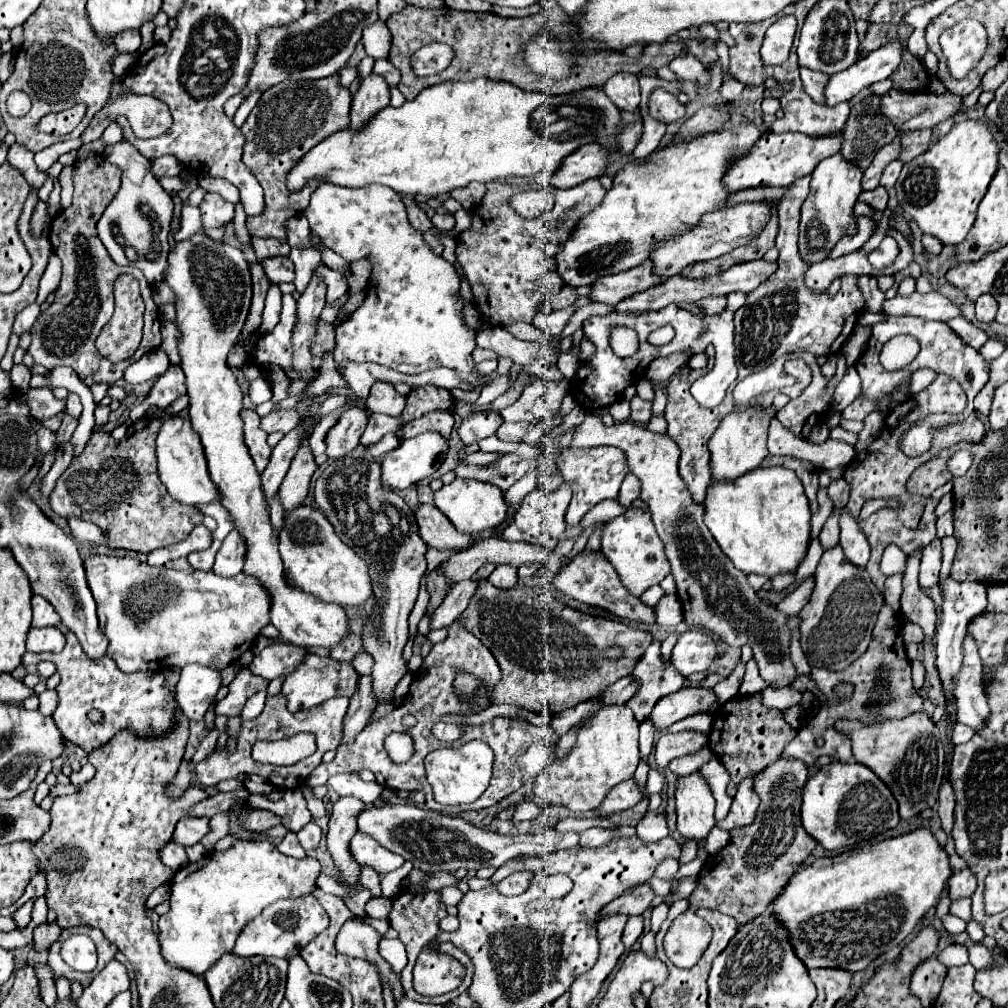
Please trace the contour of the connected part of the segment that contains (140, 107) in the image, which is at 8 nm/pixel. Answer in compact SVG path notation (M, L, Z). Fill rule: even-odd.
M114 77L110 99L108 99L108 103L94 115L94 119L92 119L90 127L88 127L88 131L84 131L84 135L82 135L82 141L84 141L84 143L90 143L90 141L100 139L100 135L102 135L104 129L112 123L112 119L118 119L120 115L128 117L130 125L134 127L134 133L136 133L140 139L148 139L148 137L162 135L162 133L168 131L168 127L172 125L172 117L168 115L168 107L164 107L164 103L160 103L158 99L152 99L152 97L134 95L132 91L128 91L128 95L126 95L122 81L124 81L124 77Z

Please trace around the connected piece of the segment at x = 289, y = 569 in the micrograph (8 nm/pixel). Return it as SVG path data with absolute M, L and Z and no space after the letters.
M300 505L286 515L280 537L280 555L284 561L284 573L290 583L296 583L316 597L336 605L360 607L372 597L372 585L368 579L368 565L332 531L332 523L322 515L318 507Z

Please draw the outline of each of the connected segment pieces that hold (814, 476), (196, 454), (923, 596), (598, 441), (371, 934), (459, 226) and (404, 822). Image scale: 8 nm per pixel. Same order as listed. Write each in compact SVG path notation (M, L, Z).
M768 455L764 461L762 461L762 467L774 467L774 465L782 465L786 469L792 469L798 479L802 481L804 485L804 491L806 491L806 497L808 497L808 503L810 503L810 509L812 513L818 511L818 503L816 503L816 491L818 491L818 469L808 463L808 461L800 461L796 457L776 457L776 455Z
M158 409L154 417L160 419L160 431L156 437L156 457L158 457L158 477L166 485L168 493L186 505L200 505L218 499L218 491L208 477L208 467L204 463L204 451L200 447L200 439L188 419L178 417L176 413L168 413L166 409Z
M920 551L914 559L908 559L908 567L904 573L904 591L902 591L902 609L900 615L904 621L918 623L924 631L924 639L932 639L936 633L936 605L928 597L924 589L918 585L918 563L920 563Z
M588 413L586 419L580 425L580 431L576 431L576 449L578 447L596 447L596 445L614 445L626 453L630 471L640 479L640 499L650 507L652 523L656 527L656 533L666 545L666 557L672 565L672 575L676 579L676 595L684 609L684 623L690 629L704 629L720 637L728 647L740 649L744 645L752 647L754 661L758 663L760 677L768 681L770 687L788 687L798 677L792 661L790 661L790 627L788 627L788 615L780 613L776 607L768 607L758 597L758 591L752 589L746 581L746 573L734 567L734 563L720 551L718 543L714 541L712 533L704 525L704 507L698 503L692 503L692 497L684 491L684 481L680 481L680 475L676 471L676 463L680 459L680 449L668 435L656 435L644 429L642 425L634 421L614 423L612 427L606 427L598 413Z
M354 917L350 919L338 933L336 937L336 949L340 953L352 955L352 957L360 957L360 959L368 959L370 963L376 963L380 977L388 979L392 989L394 989L394 999L402 999L404 997L404 989L400 979L392 973L390 965L380 957L378 953L378 943L380 943L380 935L376 933L376 929L372 929L364 917Z
M460 209L458 213L454 213L454 217L456 217L456 227L454 227L455 233L462 233L464 229L470 227L470 213L468 213L466 209Z
M384 803L364 809L358 815L358 831L376 839L382 847L392 853L402 855L420 871L456 871L468 869L478 871L480 867L500 867L508 859L520 855L544 855L556 851L560 841L558 831L530 833L530 835L500 835L494 831L478 829L460 817L448 817L430 809L420 809L416 805Z

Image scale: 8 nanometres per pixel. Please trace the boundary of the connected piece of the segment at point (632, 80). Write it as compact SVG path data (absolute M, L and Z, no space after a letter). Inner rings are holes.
M616 73L608 83L604 85L604 93L608 99L624 111L634 113L640 103L640 87L638 87L638 77L630 73Z

